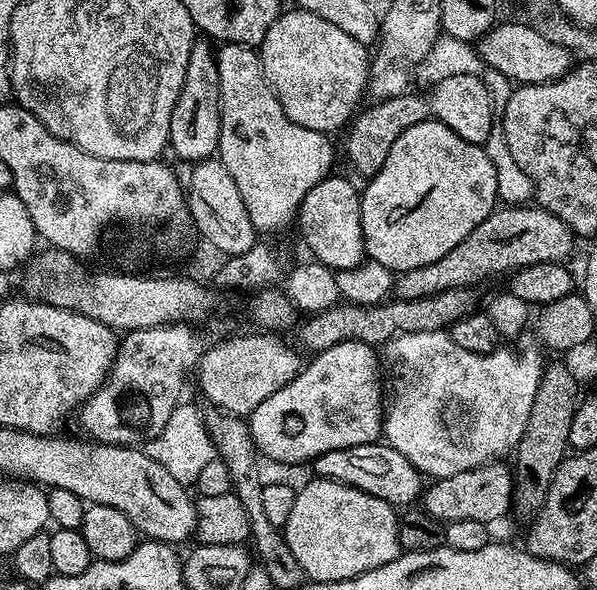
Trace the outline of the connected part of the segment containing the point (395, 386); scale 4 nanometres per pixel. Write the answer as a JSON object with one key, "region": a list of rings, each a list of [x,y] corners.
{"region":[[[438,329],[397,335],[381,349],[381,365],[385,370],[385,412],[383,415],[382,440],[393,446],[397,451],[401,451],[401,455],[405,455],[405,459],[409,459],[409,463],[413,463],[415,469],[431,479],[452,477],[461,471],[476,469],[478,465],[485,465],[494,462],[496,459],[506,458],[503,456],[506,453],[508,456],[514,450],[515,444],[521,439],[521,435],[525,431],[525,423],[529,423],[529,411],[533,408],[533,399],[537,399],[541,375],[545,368],[545,360],[543,361],[542,357],[544,354],[541,352],[540,346],[535,345],[523,345],[519,350],[492,348],[490,351],[476,351],[474,348],[457,347],[457,343],[453,343],[450,332]]]}

